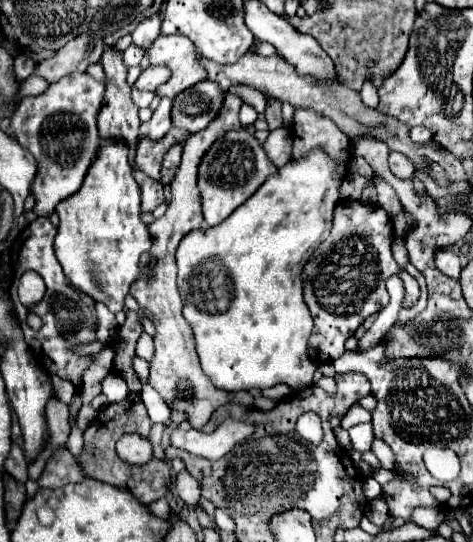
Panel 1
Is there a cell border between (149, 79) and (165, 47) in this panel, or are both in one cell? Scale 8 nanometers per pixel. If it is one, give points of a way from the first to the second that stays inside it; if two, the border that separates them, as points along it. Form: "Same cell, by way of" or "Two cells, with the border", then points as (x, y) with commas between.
Two cells, with the border (151, 65), (162, 65), (168, 67), (171, 70), (171, 78), (164, 85), (161, 85), (159, 89), (155, 91), (155, 93)

